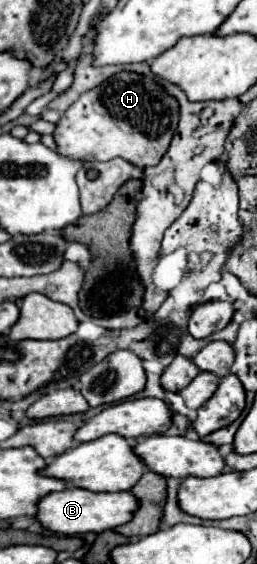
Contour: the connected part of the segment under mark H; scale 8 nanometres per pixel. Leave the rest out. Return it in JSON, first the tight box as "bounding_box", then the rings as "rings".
{"bounding_box":[55,72,179,166],"rings":[[[119,72],[85,92],[57,122],[55,152],[79,162],[105,162],[123,158],[133,166],[159,164],[167,152],[179,122],[179,104],[151,76]]]}

